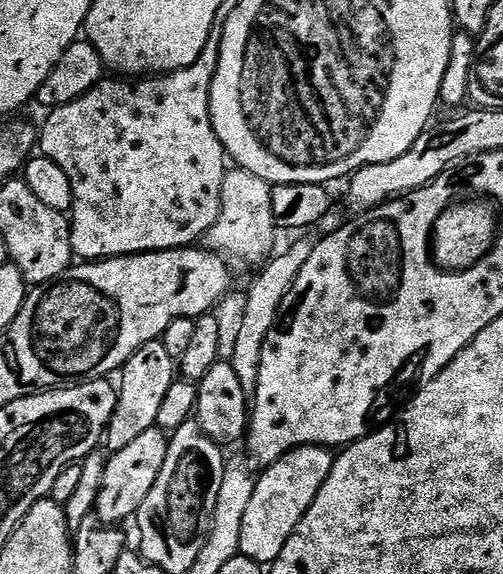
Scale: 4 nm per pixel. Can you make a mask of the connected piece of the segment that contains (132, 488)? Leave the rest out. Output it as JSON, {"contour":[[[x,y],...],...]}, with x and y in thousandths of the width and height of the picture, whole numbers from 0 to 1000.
{"contour":[[[302,746],[268,763],[260,777],[223,789],[209,803],[205,847],[197,854],[197,868],[189,899],[211,916],[233,916],[254,902],[270,901],[276,882],[284,882],[284,868],[300,861],[300,847],[308,847],[308,833],[316,833],[316,819],[324,819],[324,805],[332,805],[336,760],[318,746]]]}

